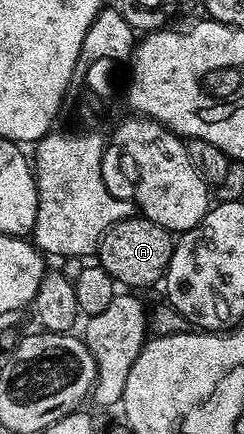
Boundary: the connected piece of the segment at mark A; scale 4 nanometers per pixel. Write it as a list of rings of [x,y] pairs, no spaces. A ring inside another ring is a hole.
[[[135,215],[125,221],[118,221],[105,233],[96,250],[96,257],[119,286],[131,285],[134,289],[146,289],[165,278],[174,242],[171,230]]]

